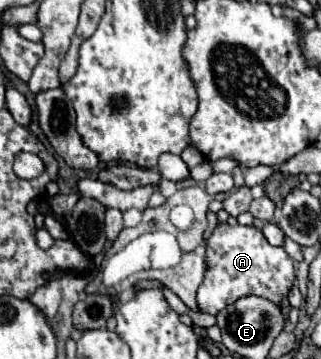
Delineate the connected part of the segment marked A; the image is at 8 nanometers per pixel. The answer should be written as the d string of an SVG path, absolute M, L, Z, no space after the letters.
M219 223L207 241L205 265L207 271L203 283L197 289L197 305L201 311L211 315L217 315L221 309L247 295L257 295L281 305L297 279L295 261L285 253L283 247L269 245L261 229L253 225L231 227Z

